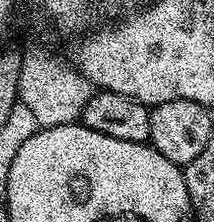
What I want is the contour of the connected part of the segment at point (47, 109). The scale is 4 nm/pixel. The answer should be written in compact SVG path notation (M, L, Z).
M47 42L30 50L26 62L21 67L17 84L17 101L33 113L39 127L48 129L75 123L84 113L85 107L94 95L91 81L83 74L56 61Z

